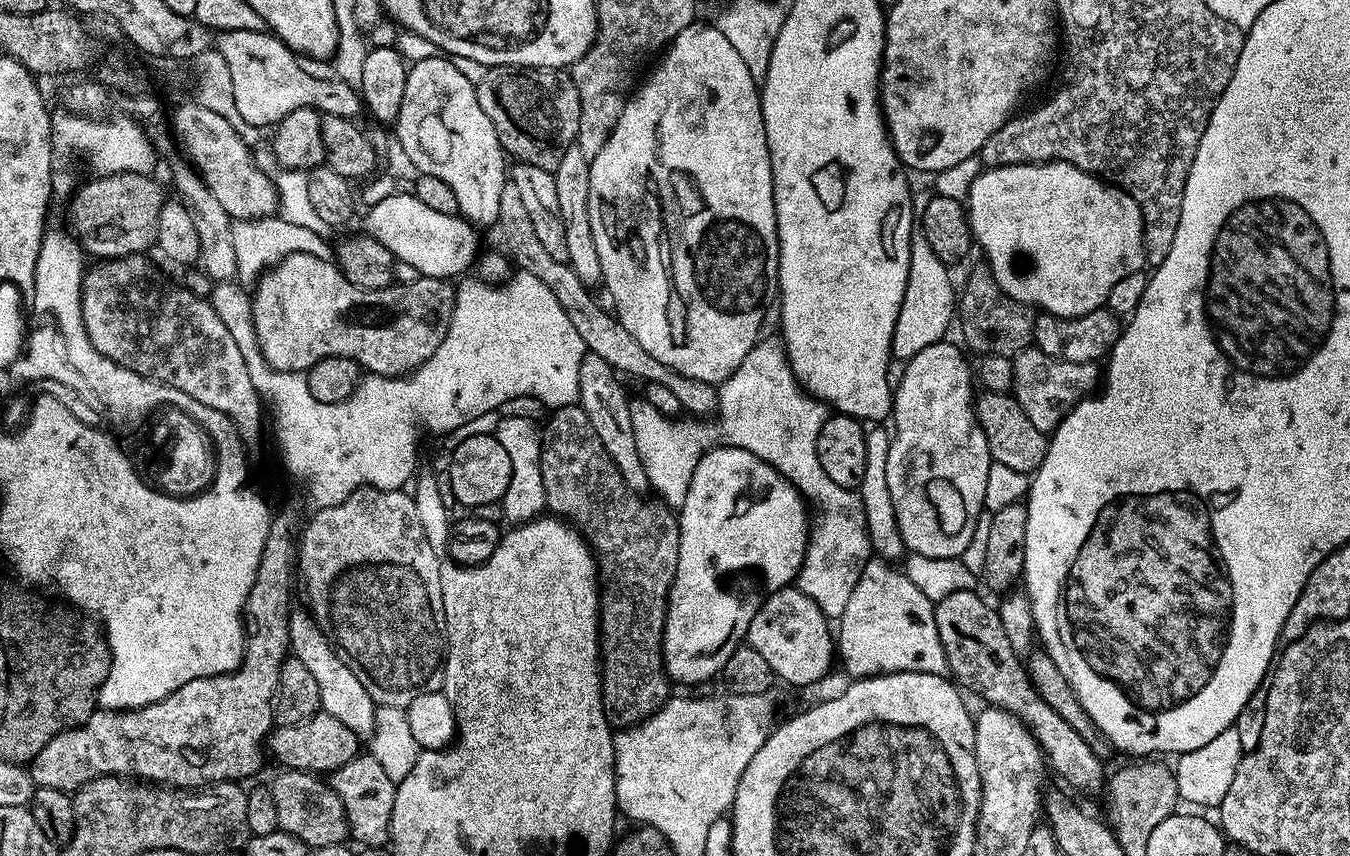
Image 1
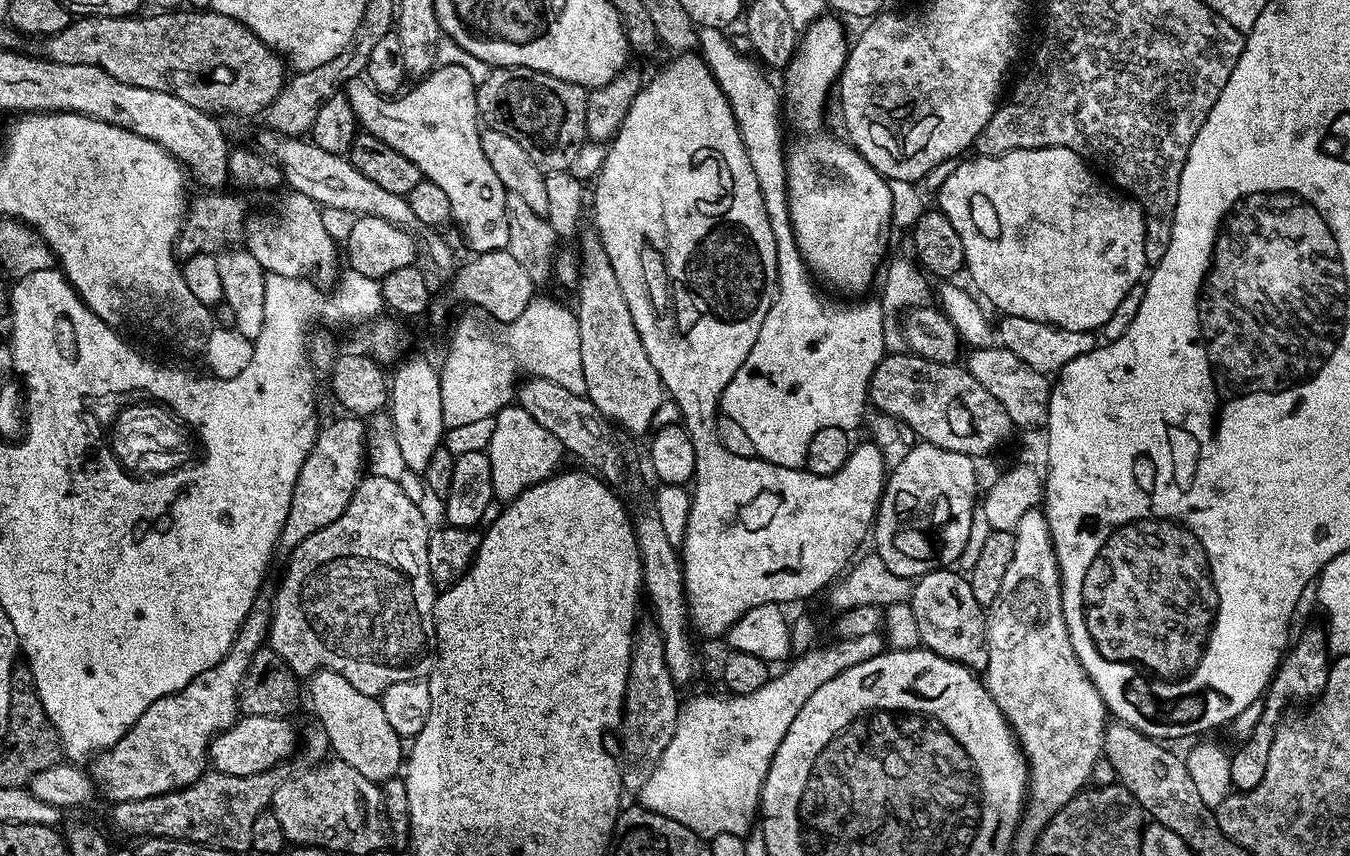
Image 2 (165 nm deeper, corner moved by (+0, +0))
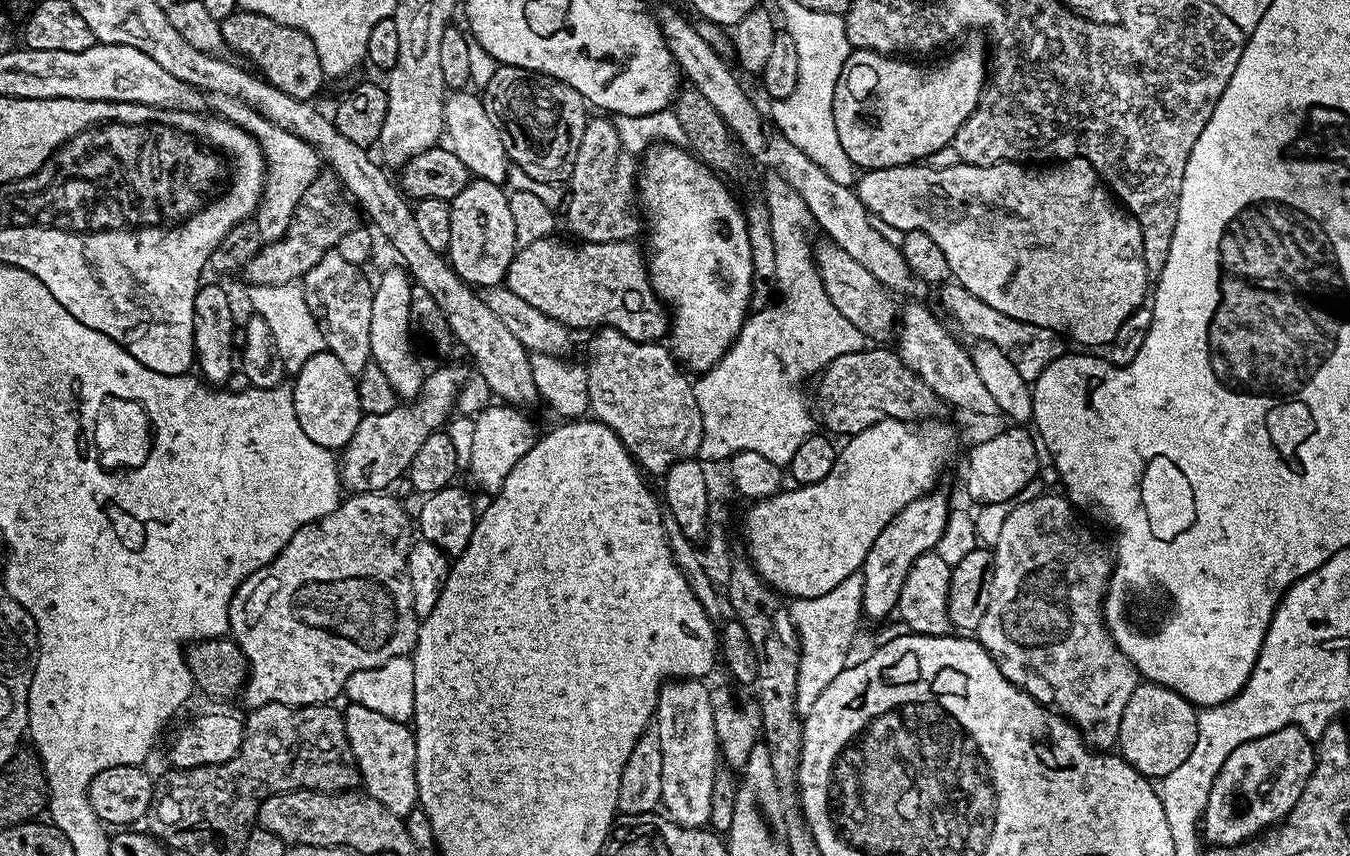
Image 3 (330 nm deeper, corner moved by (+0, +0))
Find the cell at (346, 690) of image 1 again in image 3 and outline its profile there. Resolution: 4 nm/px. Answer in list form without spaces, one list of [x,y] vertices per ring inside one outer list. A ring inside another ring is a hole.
[[[349,703],[342,715],[346,726],[346,738],[356,759],[362,788],[373,796],[390,814],[408,817],[417,807],[416,794],[416,737],[408,724],[399,724],[366,706]]]

